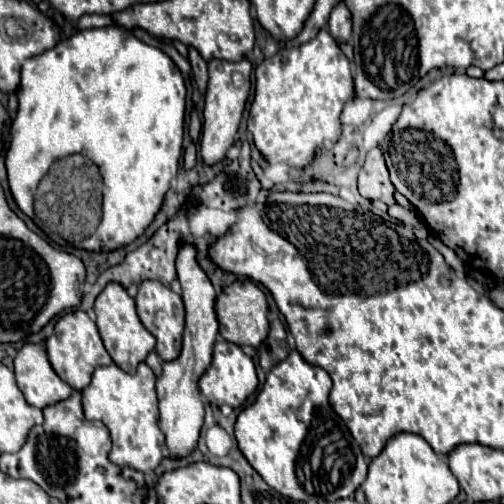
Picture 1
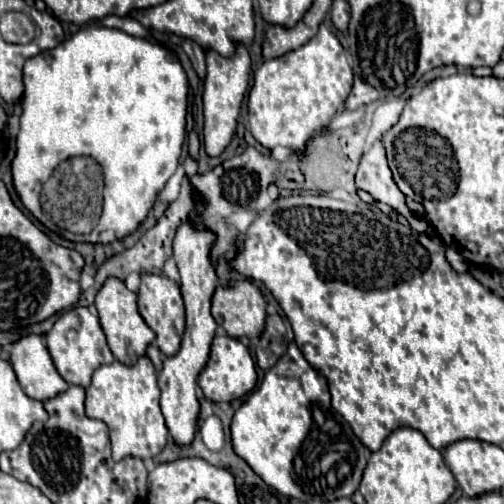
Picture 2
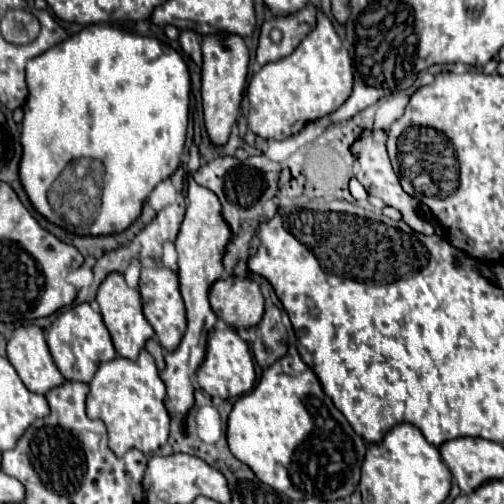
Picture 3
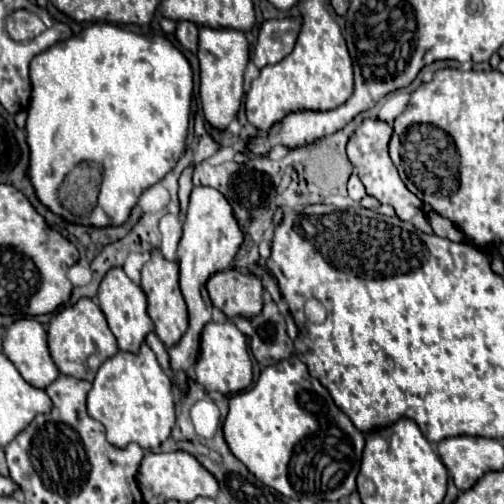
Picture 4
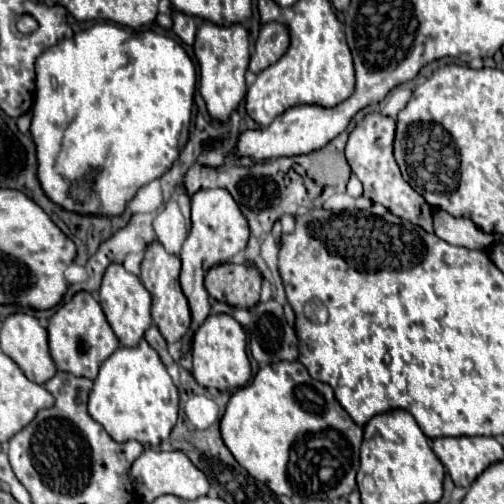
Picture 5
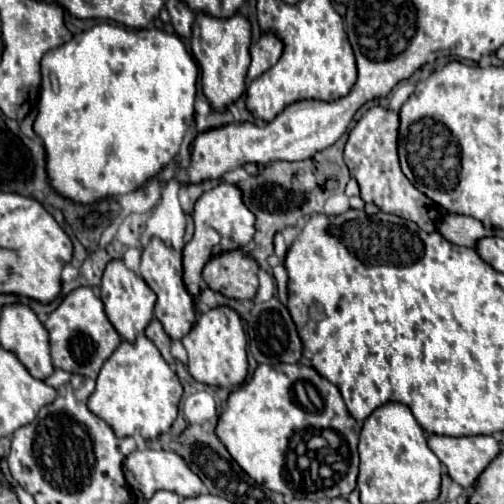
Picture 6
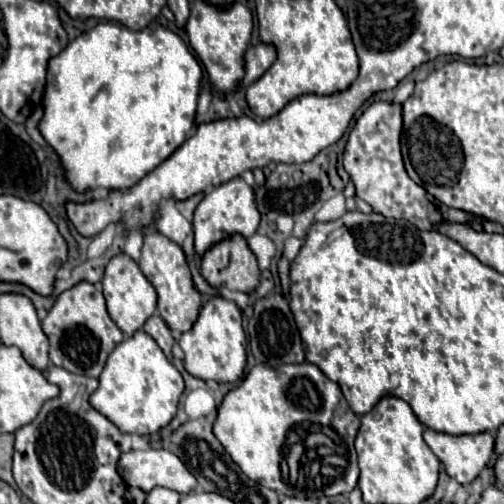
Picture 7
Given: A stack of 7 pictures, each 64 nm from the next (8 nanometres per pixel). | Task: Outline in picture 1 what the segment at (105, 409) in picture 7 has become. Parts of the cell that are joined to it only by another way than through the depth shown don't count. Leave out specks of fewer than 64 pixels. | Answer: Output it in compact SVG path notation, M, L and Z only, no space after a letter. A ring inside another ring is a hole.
M140 362L134 374L124 372L116 364L96 368L90 386L82 390L82 406L88 420L100 420L110 430L110 460L118 466L144 470L146 480L152 488L152 470L164 456L164 432L158 426L160 412L156 398L156 376L152 368L146 362Z

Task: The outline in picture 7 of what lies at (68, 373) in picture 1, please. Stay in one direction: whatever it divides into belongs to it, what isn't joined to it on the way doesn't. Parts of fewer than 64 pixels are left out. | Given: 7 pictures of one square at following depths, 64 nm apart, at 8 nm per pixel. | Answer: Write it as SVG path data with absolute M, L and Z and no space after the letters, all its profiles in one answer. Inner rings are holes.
M78 282L64 290L54 302L48 316L42 320L42 330L50 340L50 360L72 374L84 374L98 378L108 354L124 338L122 330L110 318L104 302L104 294L90 282Z

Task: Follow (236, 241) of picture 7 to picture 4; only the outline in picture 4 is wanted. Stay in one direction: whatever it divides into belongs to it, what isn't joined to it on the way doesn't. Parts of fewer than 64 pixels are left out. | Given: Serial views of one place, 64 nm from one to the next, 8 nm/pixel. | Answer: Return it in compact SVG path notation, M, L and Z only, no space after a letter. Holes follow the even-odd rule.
M238 268L216 272L208 278L206 290L216 308L226 316L254 316L262 308L262 282L254 274L242 274Z

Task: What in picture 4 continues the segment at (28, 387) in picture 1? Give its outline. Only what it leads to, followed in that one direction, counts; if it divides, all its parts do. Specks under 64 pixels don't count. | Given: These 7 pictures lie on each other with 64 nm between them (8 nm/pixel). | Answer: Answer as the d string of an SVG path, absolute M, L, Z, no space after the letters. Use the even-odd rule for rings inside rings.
M30 318L14 320L6 326L2 348L28 384L46 388L56 380L58 368L50 358L46 330L40 322Z

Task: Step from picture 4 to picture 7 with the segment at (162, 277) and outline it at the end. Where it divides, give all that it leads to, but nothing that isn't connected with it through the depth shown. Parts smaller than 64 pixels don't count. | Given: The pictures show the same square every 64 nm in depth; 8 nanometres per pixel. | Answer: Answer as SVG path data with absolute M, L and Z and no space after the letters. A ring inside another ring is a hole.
M152 232L144 238L142 256L140 256L138 264L140 264L140 270L144 272L144 276L152 282L152 286L158 292L158 312L164 318L164 322L170 326L170 330L180 334L180 332L186 332L188 328L192 328L192 324L198 318L200 306L202 306L202 298L194 286L194 280L192 280L192 274L186 264L186 256L184 256L182 248L176 242L172 242L170 238L166 238L164 234Z

